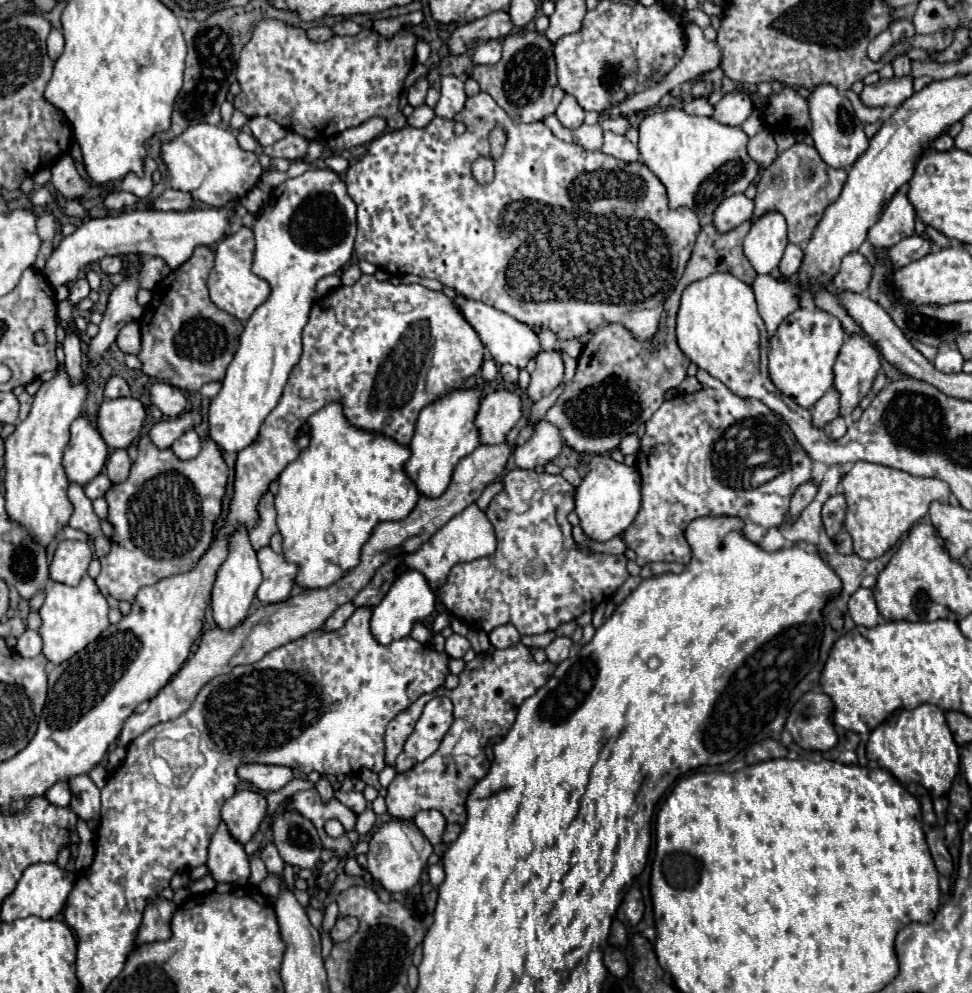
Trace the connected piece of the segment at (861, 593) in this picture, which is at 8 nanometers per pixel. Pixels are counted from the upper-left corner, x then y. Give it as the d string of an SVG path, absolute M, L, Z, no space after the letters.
M860 587L856 593L852 593L850 601L848 601L848 611L850 611L850 615L852 615L856 625L874 627L880 621L872 589Z

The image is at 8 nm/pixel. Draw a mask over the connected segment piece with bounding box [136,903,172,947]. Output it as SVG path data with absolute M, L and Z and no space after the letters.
M150 903L144 911L144 919L142 919L142 925L136 935L136 947L156 943L156 941L168 941L170 937L172 937L170 925L166 921L162 921L156 903Z

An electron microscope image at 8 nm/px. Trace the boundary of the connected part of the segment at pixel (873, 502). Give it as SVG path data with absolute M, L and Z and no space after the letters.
M856 461L854 467L842 477L842 493L848 505L844 529L854 541L854 553L862 559L876 559L882 557L902 533L906 533L928 513L928 507L934 499L948 503L950 491L944 481L934 477L914 477L892 467Z

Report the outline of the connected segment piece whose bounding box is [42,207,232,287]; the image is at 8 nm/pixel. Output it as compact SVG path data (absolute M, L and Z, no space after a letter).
M134 209L120 215L106 215L100 219L90 219L76 227L76 231L64 237L46 261L44 277L52 287L68 285L78 277L78 271L108 257L108 255L156 255L166 261L170 269L178 269L186 259L190 259L194 247L212 245L228 233L228 219L232 213L228 209L188 209L188 211L154 211L154 209Z

